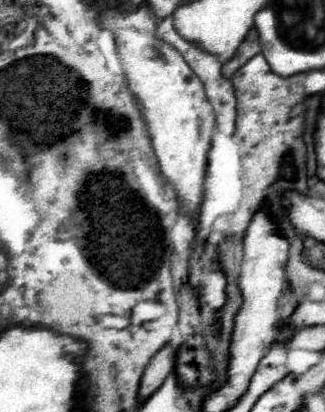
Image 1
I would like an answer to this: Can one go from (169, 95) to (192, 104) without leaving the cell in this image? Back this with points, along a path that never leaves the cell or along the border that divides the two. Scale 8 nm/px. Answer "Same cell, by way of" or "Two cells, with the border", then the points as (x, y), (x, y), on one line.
Same cell, by way of (179, 102)

